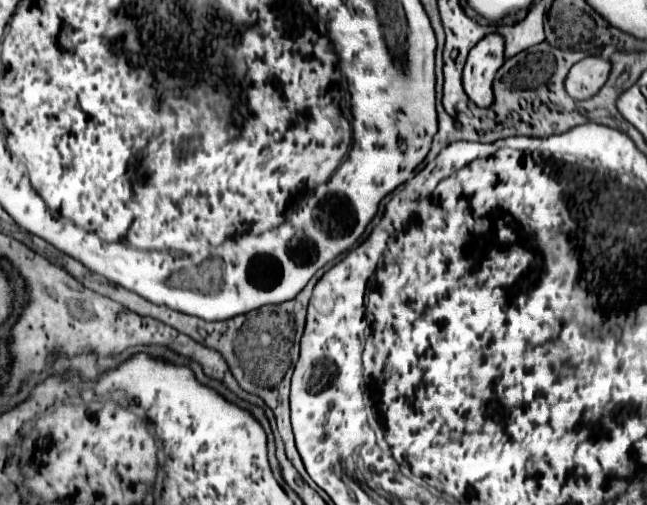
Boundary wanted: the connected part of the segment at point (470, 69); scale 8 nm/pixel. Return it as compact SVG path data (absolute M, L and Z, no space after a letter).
M488 33L472 51L464 67L462 83L470 101L478 107L490 107L494 103L494 77L504 65L504 37L500 33Z

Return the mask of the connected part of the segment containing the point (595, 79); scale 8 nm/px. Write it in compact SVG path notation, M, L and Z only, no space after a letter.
M590 55L582 61L578 61L568 77L566 77L566 91L570 97L574 99L588 99L592 95L596 95L604 81L610 77L610 61L600 57L600 55Z

